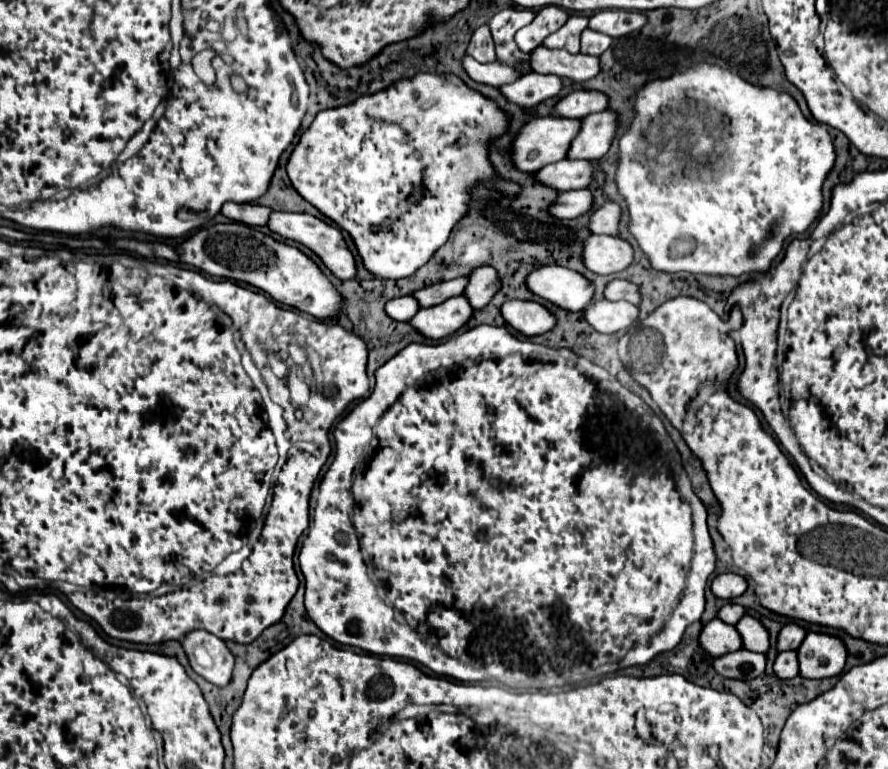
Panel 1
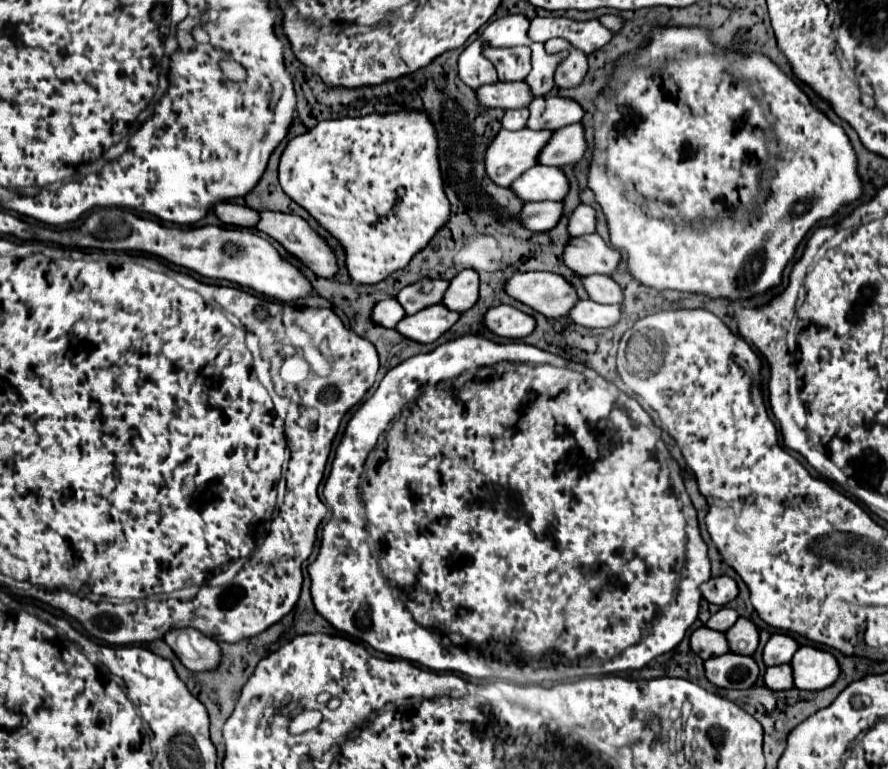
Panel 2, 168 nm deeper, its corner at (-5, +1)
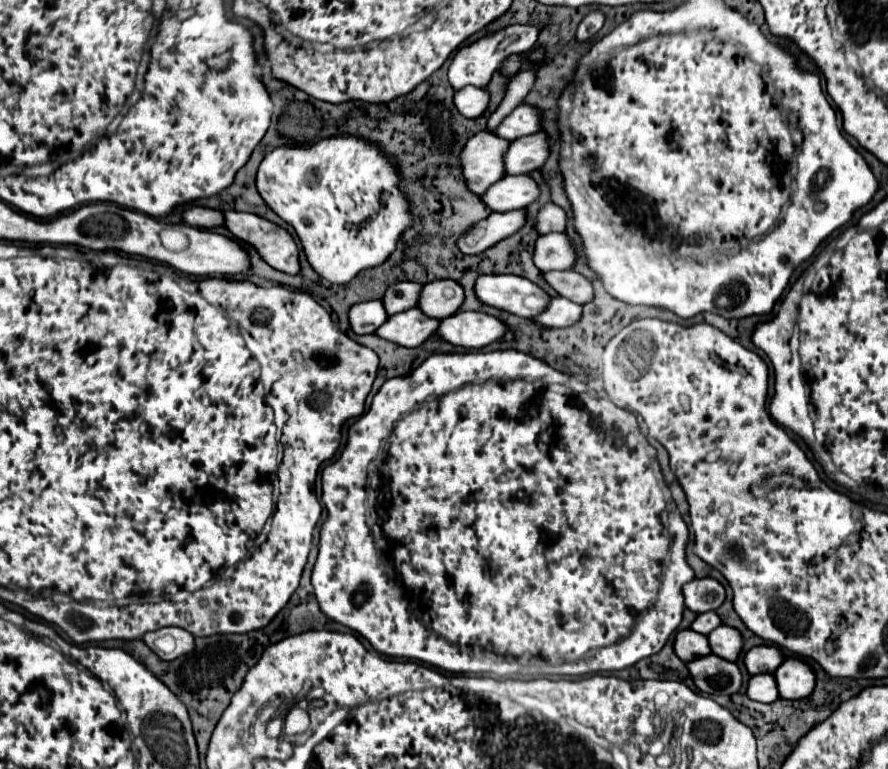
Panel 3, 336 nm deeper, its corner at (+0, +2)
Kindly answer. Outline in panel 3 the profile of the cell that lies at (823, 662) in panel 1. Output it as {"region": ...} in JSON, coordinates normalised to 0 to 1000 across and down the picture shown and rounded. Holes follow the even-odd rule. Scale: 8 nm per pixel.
{"region":[[[886,856],[870,879],[875,887],[877,908],[882,910],[909,908],[918,895],[916,871],[900,856]]]}

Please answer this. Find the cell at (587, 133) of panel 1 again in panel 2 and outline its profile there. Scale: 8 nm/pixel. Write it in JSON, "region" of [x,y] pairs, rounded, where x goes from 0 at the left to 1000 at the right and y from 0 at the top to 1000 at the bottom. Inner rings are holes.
{"region":[[[646,160],[635,168],[624,170],[622,183],[613,191],[613,199],[608,199],[608,212],[610,215],[622,215],[622,217],[635,217],[635,215],[649,215],[662,194],[660,176],[658,176],[658,163]]]}

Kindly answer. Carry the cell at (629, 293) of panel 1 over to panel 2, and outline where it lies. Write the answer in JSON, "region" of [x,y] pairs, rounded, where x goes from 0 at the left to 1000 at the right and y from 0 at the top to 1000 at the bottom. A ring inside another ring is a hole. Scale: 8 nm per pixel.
{"region":[[[662,358],[658,360],[658,373],[667,391],[671,394],[700,394],[703,378],[698,371],[685,358]]]}

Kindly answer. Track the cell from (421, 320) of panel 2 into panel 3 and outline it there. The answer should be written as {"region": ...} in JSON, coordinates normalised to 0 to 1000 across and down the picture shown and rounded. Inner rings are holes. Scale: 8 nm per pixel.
{"region":[[[463,401],[438,411],[434,421],[422,429],[422,434],[456,453],[470,453],[490,432],[492,421],[492,416],[476,411],[476,406],[472,406],[470,401]]]}

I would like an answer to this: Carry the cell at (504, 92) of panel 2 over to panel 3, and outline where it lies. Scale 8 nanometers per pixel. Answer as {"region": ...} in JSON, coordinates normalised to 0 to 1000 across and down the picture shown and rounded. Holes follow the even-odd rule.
{"region":[[[526,112],[510,122],[510,135],[524,153],[539,153],[548,140],[548,117]]]}

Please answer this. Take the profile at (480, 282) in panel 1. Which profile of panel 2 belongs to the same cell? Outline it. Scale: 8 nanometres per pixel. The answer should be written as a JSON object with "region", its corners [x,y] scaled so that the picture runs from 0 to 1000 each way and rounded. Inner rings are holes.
{"region":[[[523,350],[507,365],[507,373],[498,394],[505,397],[505,402],[509,404],[523,407],[529,399],[534,399],[538,384],[541,384],[541,358],[534,350]]]}

